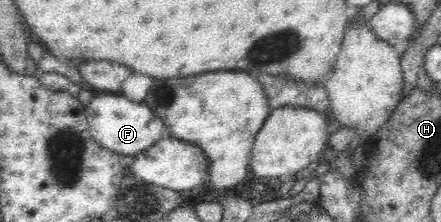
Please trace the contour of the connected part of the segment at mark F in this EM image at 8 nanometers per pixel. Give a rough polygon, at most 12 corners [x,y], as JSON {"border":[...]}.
{"border":[[92,97],[85,110],[94,141],[134,157],[167,135],[145,101]]}

